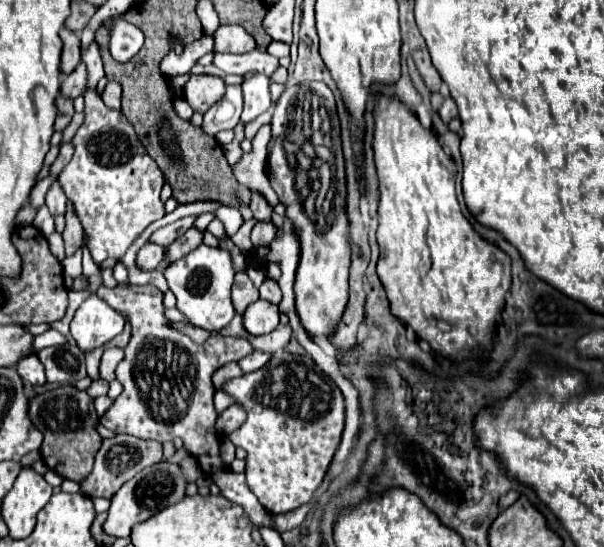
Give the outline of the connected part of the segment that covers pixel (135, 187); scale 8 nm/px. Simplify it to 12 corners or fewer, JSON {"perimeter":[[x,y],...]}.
{"perimeter":[[92,91],[58,175],[100,265],[164,215],[164,175]]}

